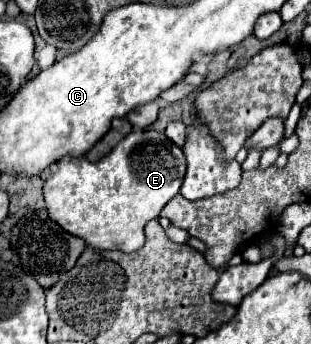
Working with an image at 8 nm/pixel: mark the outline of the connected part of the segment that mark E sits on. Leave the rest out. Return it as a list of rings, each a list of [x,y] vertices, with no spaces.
[[[131,131],[125,139],[113,147],[111,153],[107,153],[103,159],[97,163],[87,161],[85,157],[63,157],[57,163],[57,171],[47,177],[43,185],[43,197],[45,197],[45,207],[51,219],[55,223],[69,231],[75,237],[81,237],[87,245],[95,249],[119,249],[123,253],[133,253],[141,249],[145,243],[145,233],[143,227],[147,221],[153,217],[159,217],[159,211],[167,201],[171,201],[183,183],[185,177],[185,155],[183,151],[167,139],[165,133],[159,131]]]

